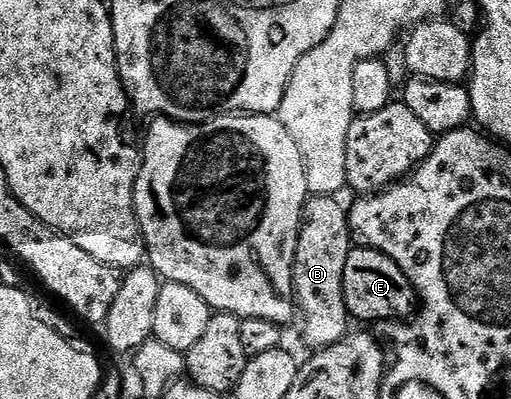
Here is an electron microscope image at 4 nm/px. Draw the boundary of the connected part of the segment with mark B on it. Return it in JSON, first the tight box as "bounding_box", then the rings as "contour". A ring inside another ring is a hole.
{"bounding_box":[292,197,353,349],"contour":[[[312,197],[309,198],[304,212],[304,221],[300,225],[300,235],[296,238],[296,256],[294,257],[294,269],[292,270],[292,290],[294,292],[294,302],[298,308],[299,314],[304,314],[304,339],[312,346],[312,349],[323,349],[334,345],[338,341],[342,341],[344,336],[349,334],[350,316],[346,309],[346,301],[344,300],[344,274],[346,273],[346,257],[350,257],[353,249],[352,234],[350,233],[350,225],[348,224],[348,213],[345,204],[340,204],[341,200],[336,197]]]}

